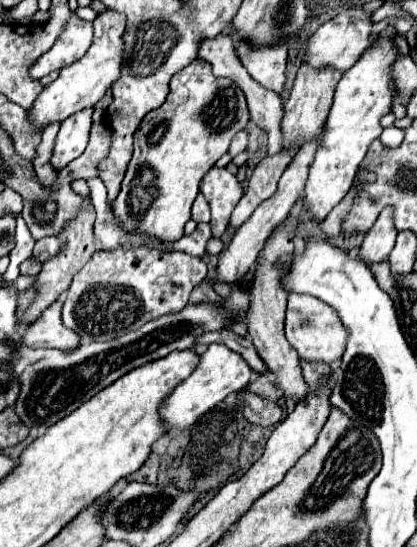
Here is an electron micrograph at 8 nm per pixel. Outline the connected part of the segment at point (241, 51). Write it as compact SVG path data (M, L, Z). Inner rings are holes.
M238 44L238 56L248 70L248 74L264 88L274 90L276 94L284 92L286 84L286 46L270 46L270 48L250 48L250 44Z

